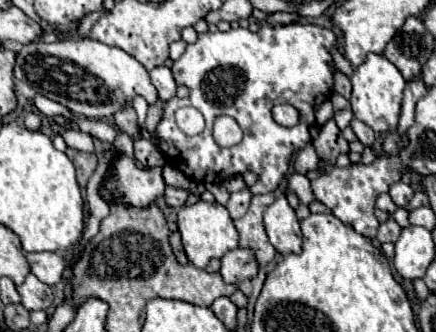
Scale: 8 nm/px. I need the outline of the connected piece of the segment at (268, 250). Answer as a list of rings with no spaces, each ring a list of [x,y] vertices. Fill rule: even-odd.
[[[274,193],[254,195],[248,213],[242,219],[234,221],[234,227],[240,233],[240,243],[238,245],[244,247],[244,249],[254,251],[260,267],[266,267],[276,255],[276,249],[268,241],[266,231],[264,231],[264,223],[262,223],[262,215],[264,215],[266,207],[270,203],[274,203],[274,199],[276,199]]]

